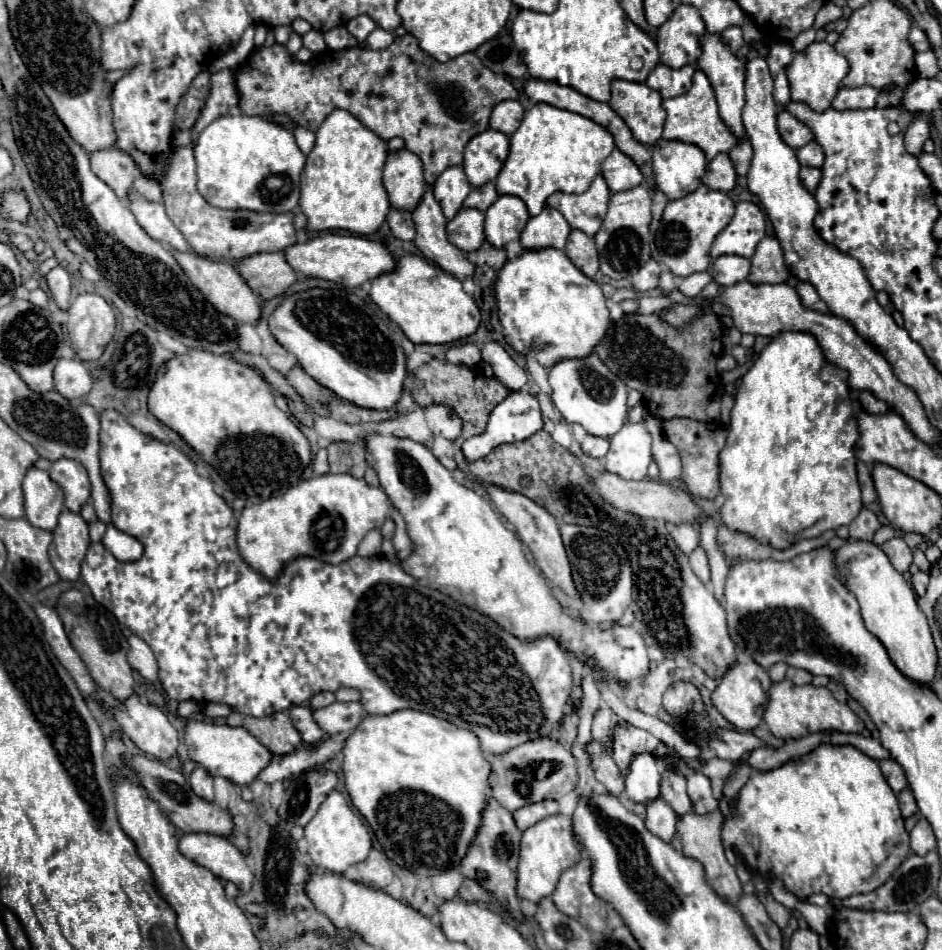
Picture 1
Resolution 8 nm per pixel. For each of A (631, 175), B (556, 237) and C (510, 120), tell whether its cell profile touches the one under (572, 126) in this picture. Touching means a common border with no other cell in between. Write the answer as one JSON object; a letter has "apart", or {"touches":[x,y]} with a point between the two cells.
{"A":{"touches":[605,159]},"B":{"touches":[539,211]},"C":{"touches":[520,122]}}

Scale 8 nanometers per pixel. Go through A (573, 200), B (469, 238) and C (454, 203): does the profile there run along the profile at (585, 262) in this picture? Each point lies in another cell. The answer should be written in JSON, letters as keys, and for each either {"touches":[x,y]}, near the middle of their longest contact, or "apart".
{"A":{"touches":[583,232]},"B":"apart","C":"apart"}

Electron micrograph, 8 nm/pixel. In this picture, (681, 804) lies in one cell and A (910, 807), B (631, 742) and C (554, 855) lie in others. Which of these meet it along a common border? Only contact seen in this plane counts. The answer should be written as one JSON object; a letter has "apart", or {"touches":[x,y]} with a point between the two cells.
{"A":"apart","B":"apart","C":"apart"}

